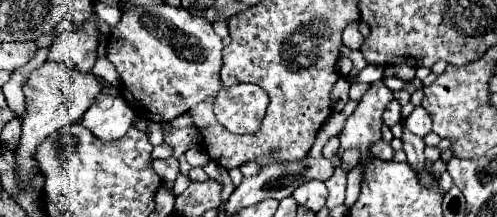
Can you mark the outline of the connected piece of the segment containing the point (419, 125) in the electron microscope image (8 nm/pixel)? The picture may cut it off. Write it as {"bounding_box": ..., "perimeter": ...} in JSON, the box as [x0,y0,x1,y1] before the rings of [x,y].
{"bounding_box":[404,106,432,136],"perimeter":[[[416,106],[414,112],[404,120],[404,124],[416,136],[426,136],[432,130],[432,118],[430,118],[430,114],[422,106]]]}

